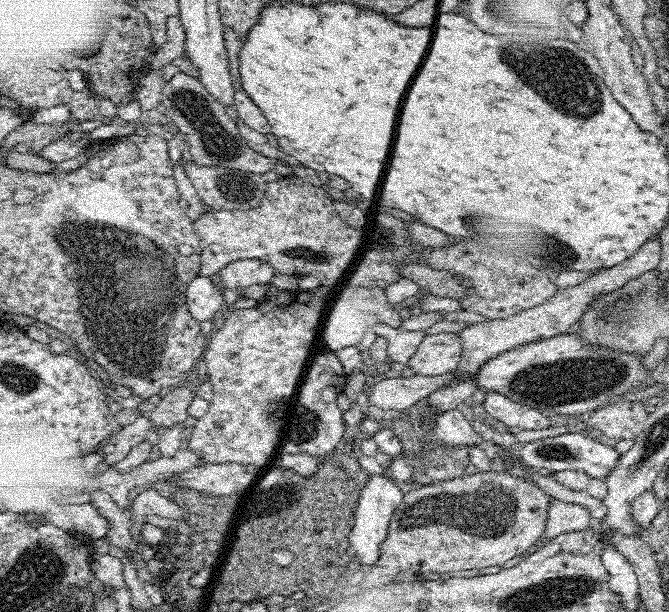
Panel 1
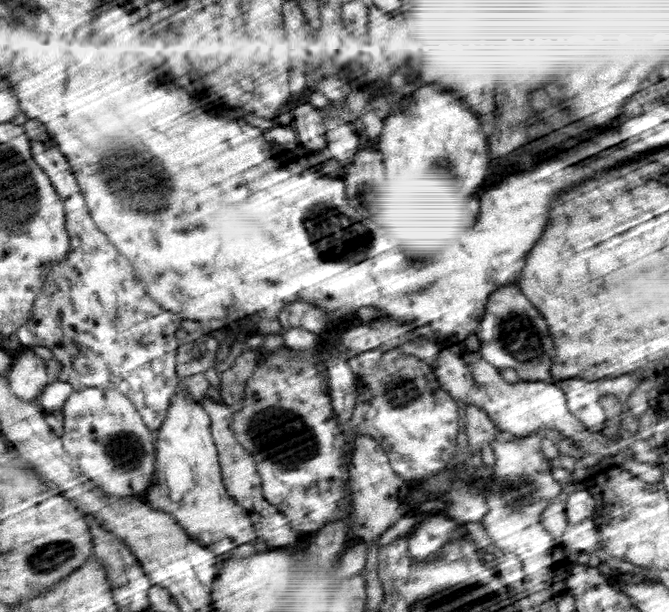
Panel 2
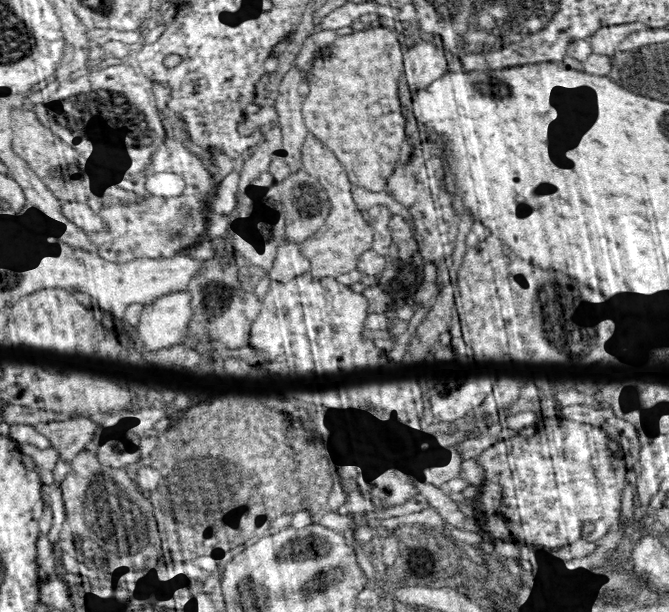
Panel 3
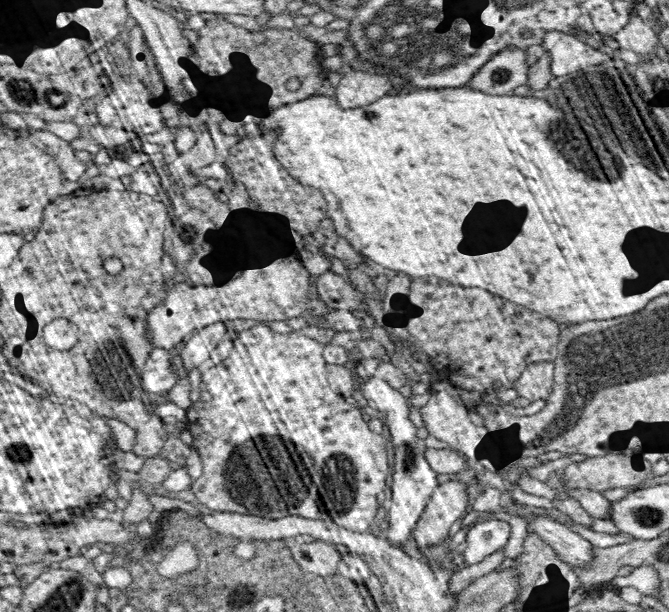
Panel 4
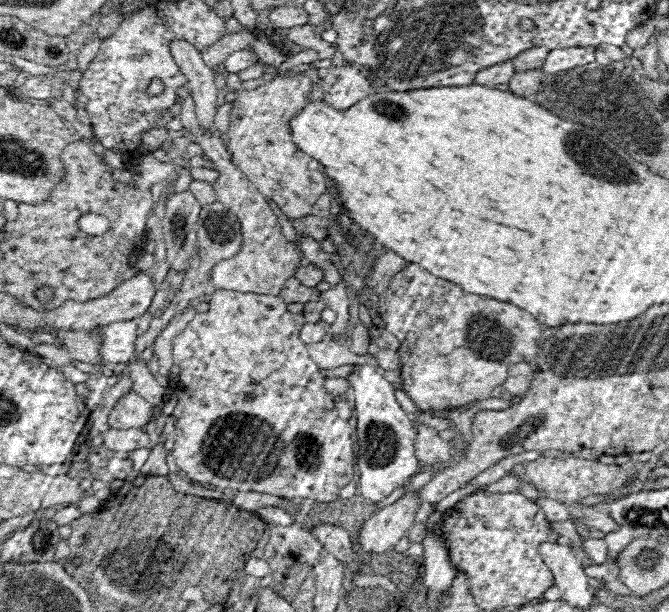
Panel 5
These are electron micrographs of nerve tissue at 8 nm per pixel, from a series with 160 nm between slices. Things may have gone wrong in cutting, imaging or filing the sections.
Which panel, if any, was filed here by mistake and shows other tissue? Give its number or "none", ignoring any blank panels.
2

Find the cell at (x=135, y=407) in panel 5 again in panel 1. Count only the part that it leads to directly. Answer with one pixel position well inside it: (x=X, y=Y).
(x=101, y=264)

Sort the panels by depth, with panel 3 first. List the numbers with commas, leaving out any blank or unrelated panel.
3, 5, 4, 1

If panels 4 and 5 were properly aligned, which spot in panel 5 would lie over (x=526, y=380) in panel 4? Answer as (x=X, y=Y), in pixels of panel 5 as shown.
(x=504, y=370)

